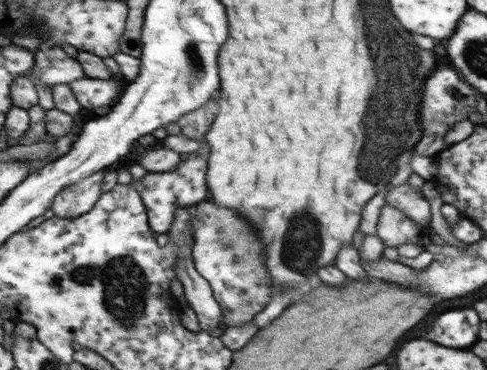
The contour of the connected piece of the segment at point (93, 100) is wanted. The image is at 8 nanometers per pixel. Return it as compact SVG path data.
M79 79L68 85L72 88L77 101L85 109L95 109L95 107L105 107L114 105L117 97L122 95L121 85L115 79Z

